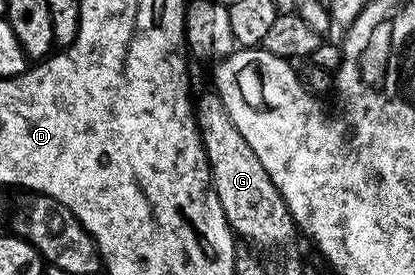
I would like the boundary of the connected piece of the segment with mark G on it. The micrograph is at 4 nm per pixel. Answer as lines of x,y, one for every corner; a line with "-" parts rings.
208,90
201,100
199,97
195,101
194,111
196,127
200,130
208,169
212,175
212,189
218,194
218,202
222,202
224,217
233,233
243,243
245,240
264,252
280,252
290,247
298,237
290,210
282,194
278,194
278,186
270,182
270,174
266,174
262,162
258,162
258,154
246,146
246,138
242,138
234,122
230,122
230,114
226,114
226,106
222,106
220,97
215,91

